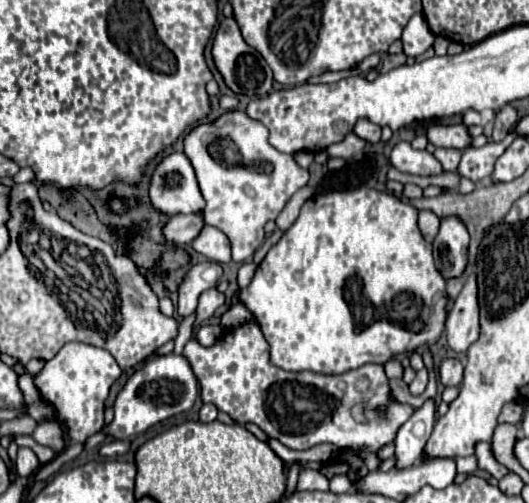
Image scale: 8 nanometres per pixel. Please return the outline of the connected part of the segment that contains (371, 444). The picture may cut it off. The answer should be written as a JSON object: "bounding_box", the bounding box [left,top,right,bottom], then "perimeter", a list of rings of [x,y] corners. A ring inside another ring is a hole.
{"bounding_box":[183,322,413,450],"perimeter":[[[245,322],[243,326],[237,326],[231,332],[225,332],[217,338],[215,346],[201,346],[197,338],[191,338],[183,348],[185,358],[189,360],[199,386],[201,386],[201,398],[203,402],[215,404],[219,410],[227,412],[233,420],[239,424],[253,422],[257,424],[265,434],[271,438],[277,438],[283,446],[291,450],[309,450],[317,444],[329,442],[337,448],[353,448],[353,450],[379,450],[383,444],[391,442],[399,430],[401,424],[407,422],[407,418],[413,414],[413,408],[409,404],[395,404],[389,400],[389,380],[383,372],[381,364],[367,364],[357,370],[349,370],[343,374],[315,374],[315,372],[285,372],[279,370],[271,358],[269,358],[269,346],[263,338],[263,332],[255,322]],[[359,380],[367,380],[369,388],[361,392],[357,388]],[[381,404],[389,404],[387,416],[377,412],[375,408]]]}

